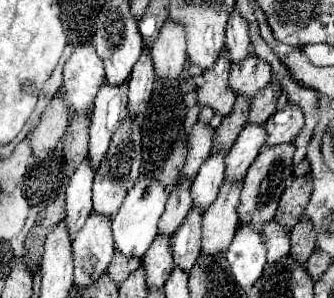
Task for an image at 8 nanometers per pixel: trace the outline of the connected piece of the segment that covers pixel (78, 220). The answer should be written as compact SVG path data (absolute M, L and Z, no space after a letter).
M89 158L83 160L81 166L73 172L73 176L67 182L67 226L71 232L71 238L75 238L77 230L85 224L89 212L93 210L91 206L91 184L93 184L93 166Z

